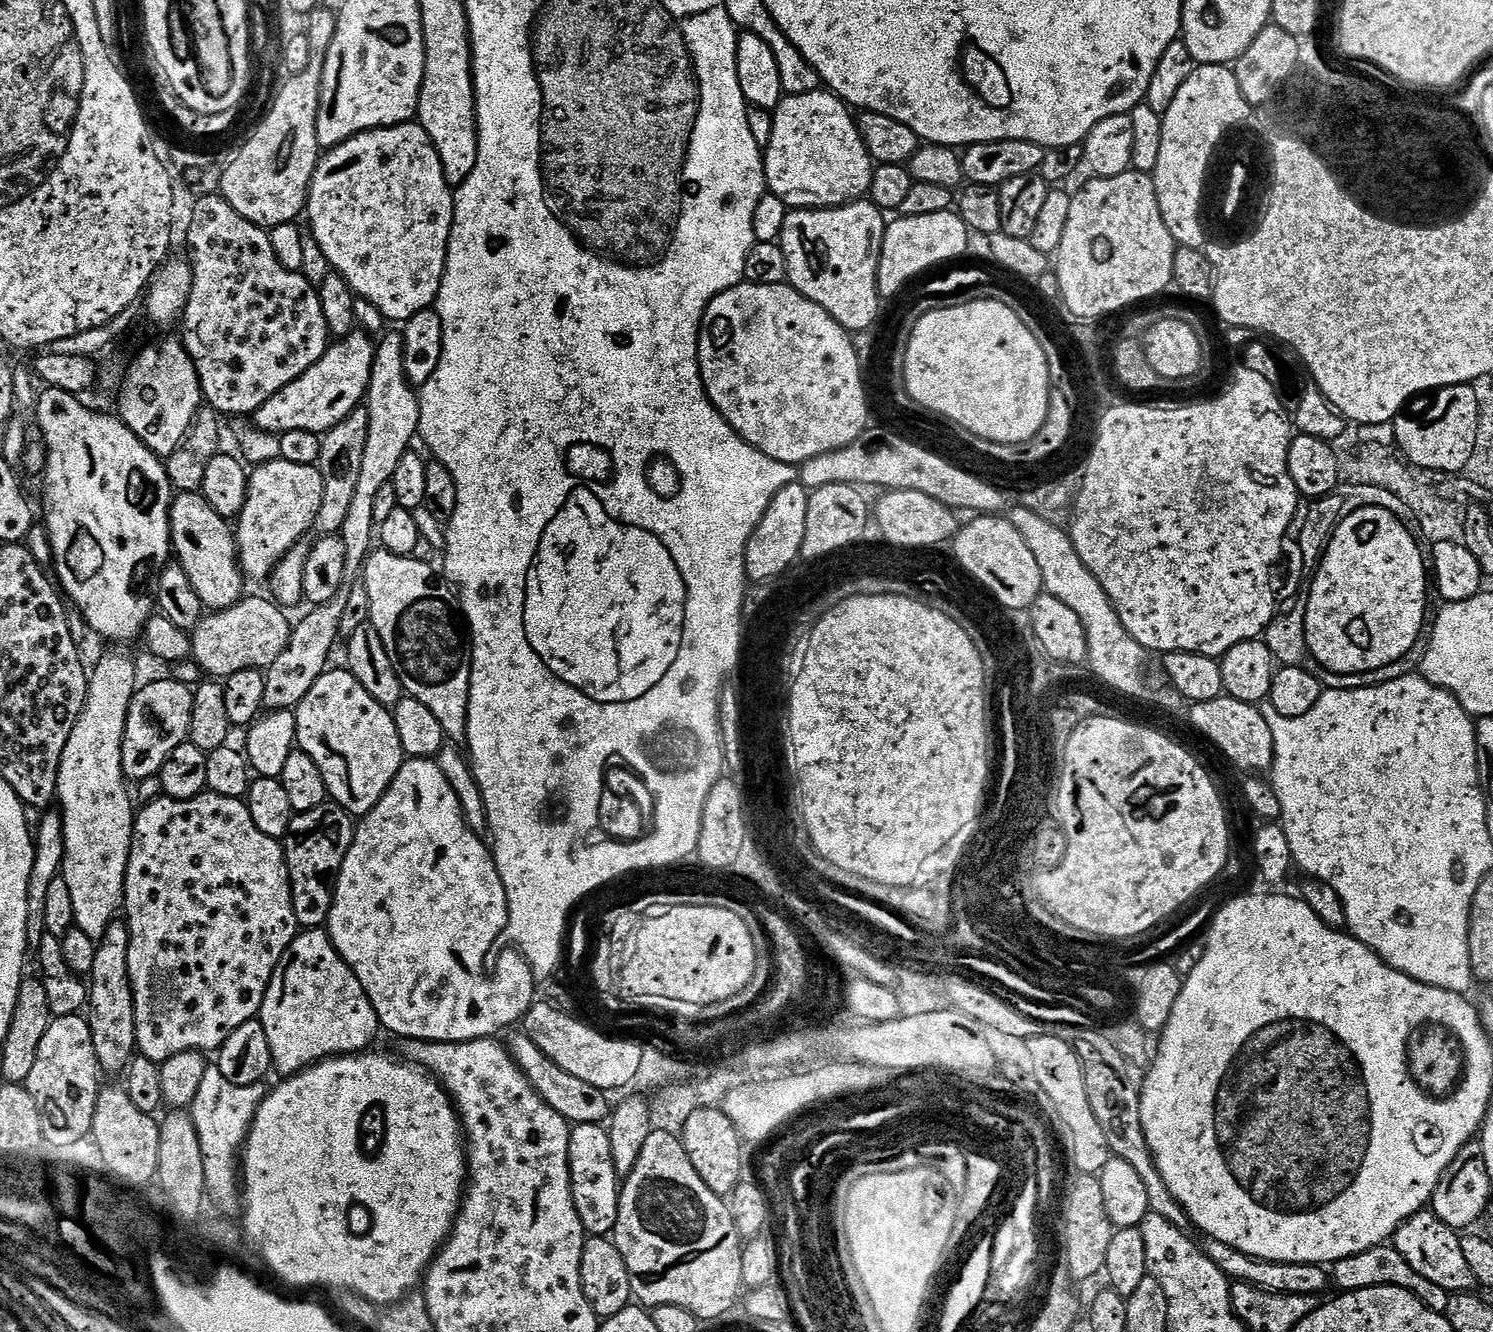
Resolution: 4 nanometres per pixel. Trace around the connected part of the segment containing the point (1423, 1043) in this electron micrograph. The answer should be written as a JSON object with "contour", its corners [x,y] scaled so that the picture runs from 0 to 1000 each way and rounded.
{"contour":[[[954,766],[950,767],[940,781],[940,802],[942,808],[947,814],[951,824],[958,826],[963,830],[963,827],[973,827],[981,818],[983,812],[983,788],[979,779],[979,775],[975,775],[971,769]]]}

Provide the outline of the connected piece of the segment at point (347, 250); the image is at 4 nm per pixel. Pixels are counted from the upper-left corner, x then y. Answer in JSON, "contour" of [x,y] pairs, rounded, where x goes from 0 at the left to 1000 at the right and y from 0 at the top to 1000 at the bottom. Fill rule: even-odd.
{"contour":[[[280,92],[265,93],[261,96],[251,96],[247,99],[240,99],[234,103],[225,111],[219,112],[214,118],[210,129],[209,138],[206,141],[205,164],[208,170],[208,176],[212,182],[216,191],[218,191],[220,200],[226,207],[228,207],[235,215],[236,220],[242,226],[247,225],[260,240],[273,242],[275,237],[283,233],[289,231],[292,227],[292,222],[295,219],[295,212],[297,208],[297,200],[300,193],[300,179],[303,175],[303,164],[304,164],[304,144],[299,137],[296,122],[285,101],[285,98]]]}

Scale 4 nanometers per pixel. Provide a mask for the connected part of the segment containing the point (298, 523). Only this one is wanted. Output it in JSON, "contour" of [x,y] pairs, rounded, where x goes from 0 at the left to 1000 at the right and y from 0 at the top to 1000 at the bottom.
{"contour":[[[185,345],[175,348],[168,352],[166,359],[166,370],[165,371],[165,380],[161,384],[161,387],[157,391],[157,402],[158,404],[158,414],[161,417],[161,428],[163,430],[167,436],[174,435],[174,437],[179,436],[180,433],[182,432],[182,429],[185,427],[185,423],[188,420],[198,408],[202,408],[204,405],[204,402],[207,399],[210,399],[212,387],[216,380],[216,371],[217,370],[217,360],[214,355],[214,351],[212,348],[200,349],[198,347],[193,347],[190,345]]]}

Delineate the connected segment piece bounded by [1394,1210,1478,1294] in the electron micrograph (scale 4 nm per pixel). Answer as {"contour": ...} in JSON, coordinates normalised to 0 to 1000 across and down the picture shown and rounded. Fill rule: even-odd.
{"contour":[[[958,908],[947,911],[936,923],[934,936],[936,938],[936,941],[939,941],[939,944],[942,944],[942,947],[944,947],[946,953],[950,953],[950,956],[955,959],[955,962],[966,965],[966,968],[969,968],[971,971],[985,970],[989,966],[987,954],[979,940],[979,926],[969,920],[969,917],[964,916]]]}

